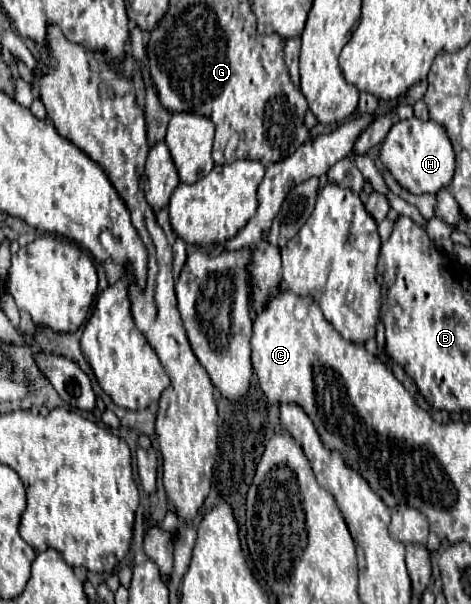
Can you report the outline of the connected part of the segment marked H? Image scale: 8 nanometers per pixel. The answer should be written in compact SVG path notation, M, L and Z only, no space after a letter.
M397 120L381 144L379 158L393 178L411 194L437 194L451 182L455 172L455 154L447 132L441 124L431 120Z

